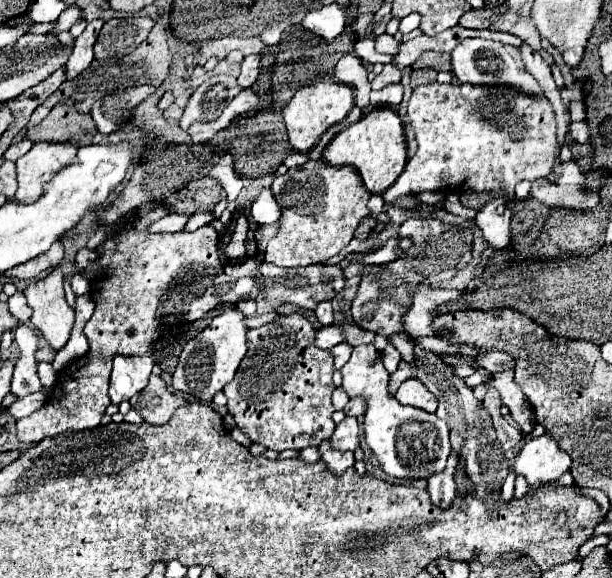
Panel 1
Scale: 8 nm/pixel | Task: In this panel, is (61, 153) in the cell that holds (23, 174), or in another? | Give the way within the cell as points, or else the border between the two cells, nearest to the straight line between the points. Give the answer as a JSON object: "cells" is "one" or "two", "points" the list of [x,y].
{"cells":"one","points":[[42,158]]}

